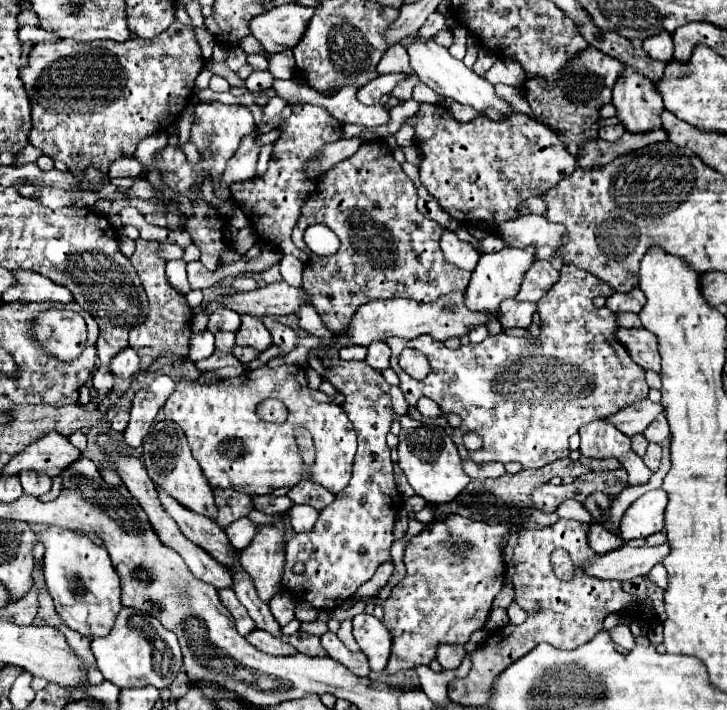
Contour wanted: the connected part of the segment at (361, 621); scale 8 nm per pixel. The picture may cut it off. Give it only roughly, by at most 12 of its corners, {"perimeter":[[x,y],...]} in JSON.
{"perimeter":[[375,615],[353,617],[353,635],[371,671],[383,671],[391,631]]}

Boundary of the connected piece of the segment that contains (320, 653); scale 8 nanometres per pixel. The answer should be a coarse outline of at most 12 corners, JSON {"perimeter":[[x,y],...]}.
{"perimeter":[[297,631],[289,643],[303,655],[325,657],[319,637]]}

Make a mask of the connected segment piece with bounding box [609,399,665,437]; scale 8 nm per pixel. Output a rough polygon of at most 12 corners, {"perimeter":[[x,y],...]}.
{"perimeter":[[637,401],[611,415],[609,421],[625,435],[643,433],[663,405]]}

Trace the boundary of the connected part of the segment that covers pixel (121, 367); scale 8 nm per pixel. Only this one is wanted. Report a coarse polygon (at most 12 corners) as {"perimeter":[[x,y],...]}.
{"perimeter":[[133,349],[111,359],[111,373],[121,379],[139,375],[139,355]]}

